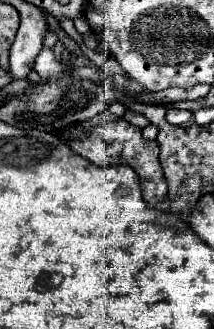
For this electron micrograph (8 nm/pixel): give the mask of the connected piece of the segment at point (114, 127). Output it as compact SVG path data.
M120 119L106 125L100 125L98 129L90 131L86 139L74 139L70 141L70 147L74 153L82 155L90 163L98 167L114 167L114 165L130 165L136 169L140 183L142 183L142 195L150 207L162 207L166 201L166 179L162 175L162 165L158 161L158 143L148 141L142 137L140 129L132 123Z

